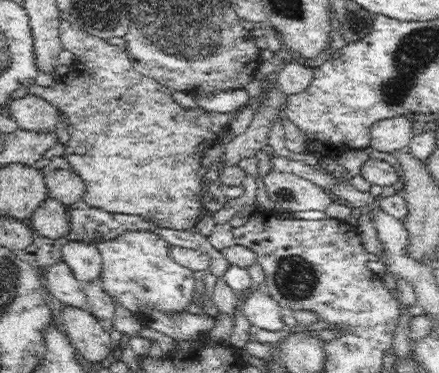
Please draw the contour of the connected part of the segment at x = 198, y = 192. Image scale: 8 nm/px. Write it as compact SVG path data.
M68 16L62 18L58 25L61 47L66 51L74 53L75 60L69 66L69 72L58 79L56 83L50 87L43 87L38 84L29 86L29 93L32 95L42 96L44 101L52 104L58 114L62 116L60 120L60 128L62 129L65 140L65 151L62 155L76 171L76 174L82 178L86 189L82 199L89 207L97 207L110 213L125 213L128 215L139 215L148 220L154 219L154 223L160 228L184 230L190 229L196 225L196 220L204 213L203 200L206 196L203 181L205 180L198 169L200 169L202 158L206 147L210 147L214 142L219 141L224 132L227 131L231 121L236 117L236 113L216 113L200 106L196 108L184 108L178 105L172 98L174 90L158 83L151 77L142 75L135 70L130 61L130 56L126 53L126 48L110 45L106 40L91 35L84 30L79 24L76 24Z

